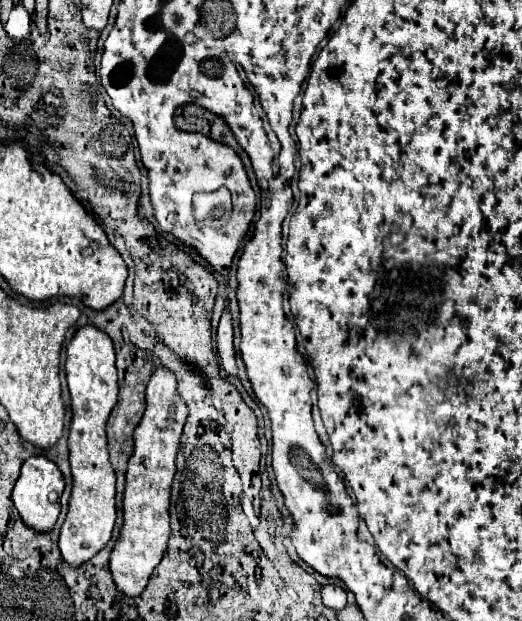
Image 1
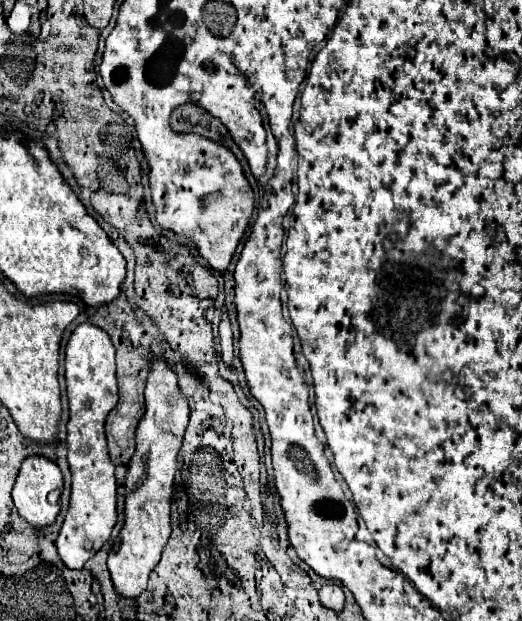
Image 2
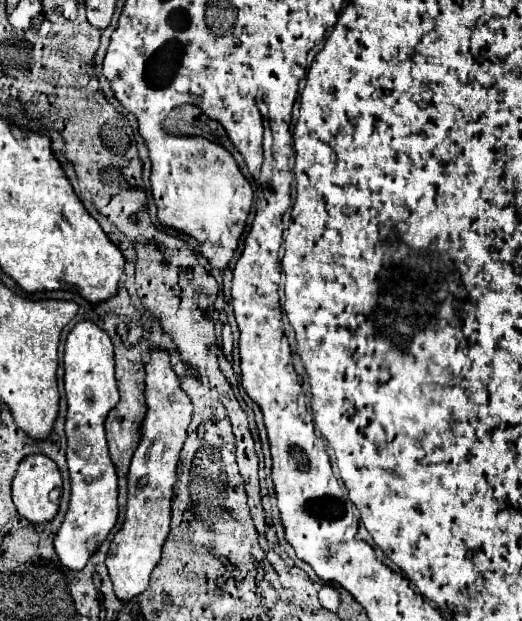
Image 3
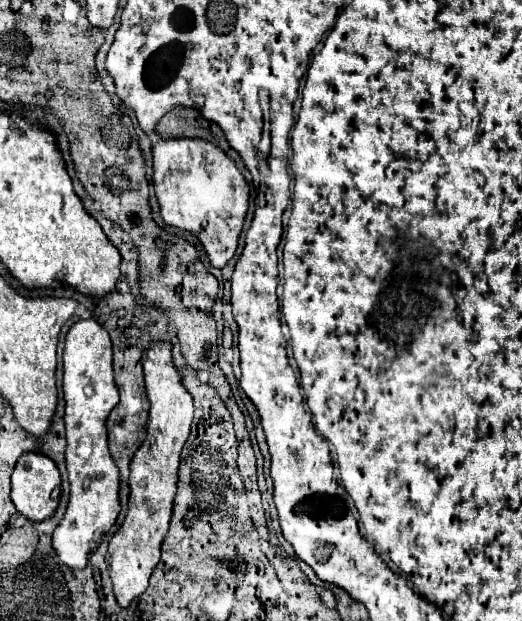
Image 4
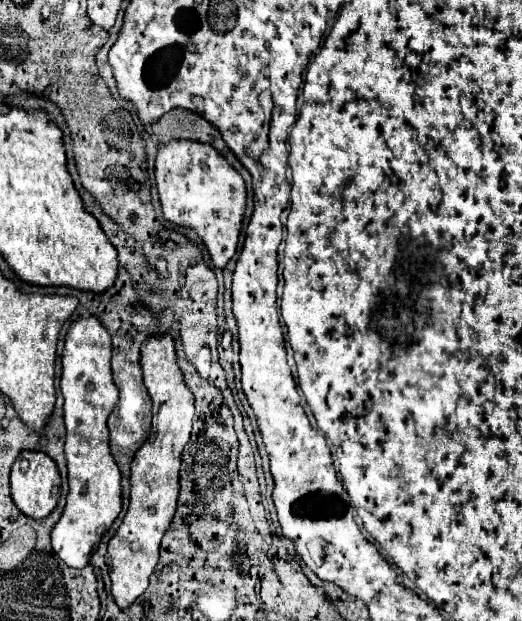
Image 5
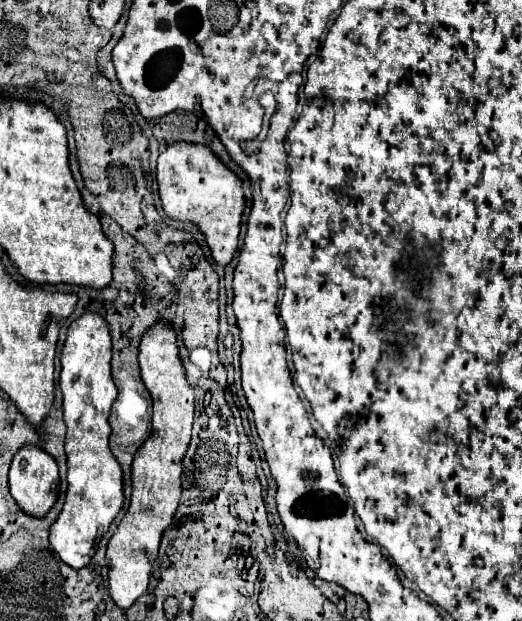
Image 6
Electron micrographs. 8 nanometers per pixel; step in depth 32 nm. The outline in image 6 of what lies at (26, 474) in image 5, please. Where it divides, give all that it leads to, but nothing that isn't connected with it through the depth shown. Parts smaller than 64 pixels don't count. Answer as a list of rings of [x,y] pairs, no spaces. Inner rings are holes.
[[[24,446],[20,448],[10,464],[10,494],[14,496],[14,500],[18,502],[18,506],[30,514],[30,516],[44,516],[52,504],[56,502],[56,494],[58,494],[58,466],[54,462],[54,458],[44,452],[38,446]]]

